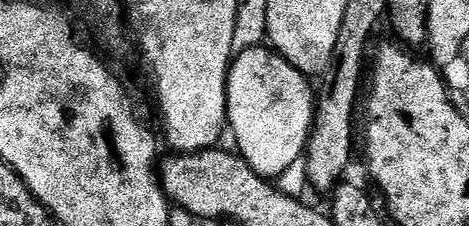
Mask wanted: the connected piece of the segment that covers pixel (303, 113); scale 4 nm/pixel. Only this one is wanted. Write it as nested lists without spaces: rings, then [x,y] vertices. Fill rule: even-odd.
[[[265,45],[253,46],[237,53],[231,61],[230,74],[226,78],[226,120],[229,133],[234,133],[238,141],[237,153],[261,178],[276,180],[292,164],[292,160],[306,153],[306,141],[310,139],[310,128],[314,125],[315,91],[311,79],[301,74],[287,58],[267,48]]]

